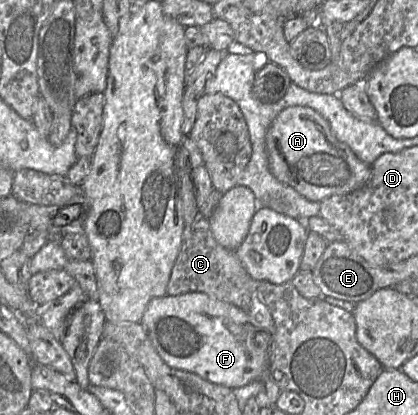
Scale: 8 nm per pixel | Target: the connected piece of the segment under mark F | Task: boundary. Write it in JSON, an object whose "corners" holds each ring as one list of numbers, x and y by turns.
{"corners":[[190,292,153,298,147,305,141,324,168,366,195,373,211,383,231,389,239,388,259,379,268,369,269,353,266,356,265,348,260,349,255,343,254,337,258,329,250,322,248,313,206,293]]}

